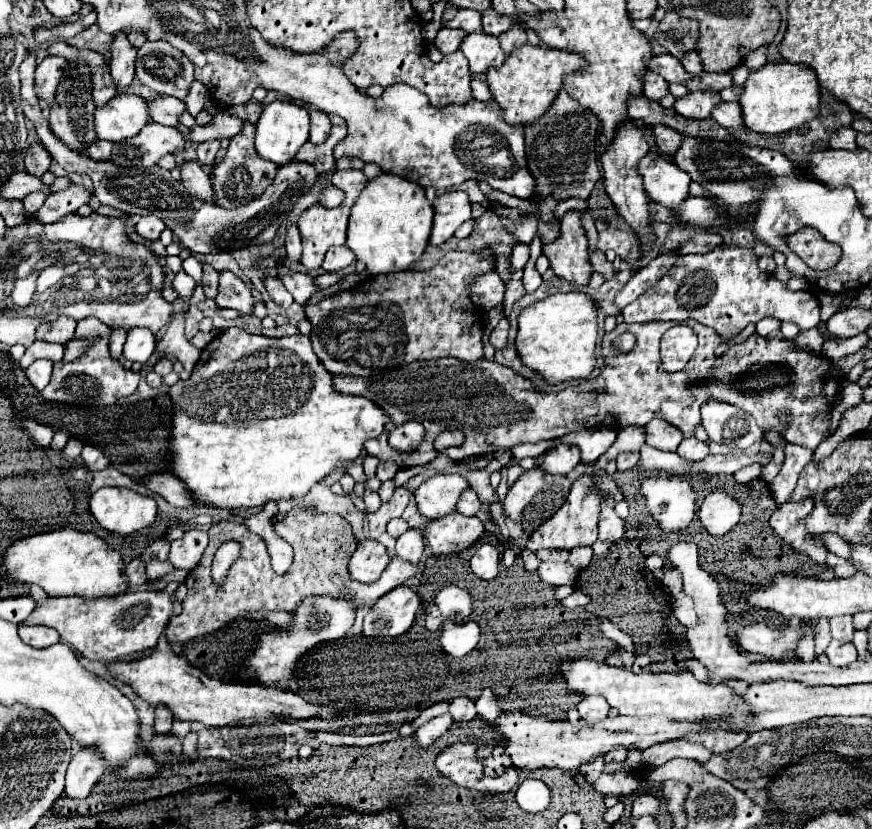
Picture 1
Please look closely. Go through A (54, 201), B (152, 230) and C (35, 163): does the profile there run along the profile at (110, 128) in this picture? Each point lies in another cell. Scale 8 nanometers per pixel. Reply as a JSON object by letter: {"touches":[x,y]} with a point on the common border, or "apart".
{"A":"apart","B":"apart","C":"apart"}

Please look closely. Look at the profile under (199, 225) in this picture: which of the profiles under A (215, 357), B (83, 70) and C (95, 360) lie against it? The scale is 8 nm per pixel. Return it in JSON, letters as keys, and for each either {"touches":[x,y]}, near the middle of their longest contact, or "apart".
{"A":"apart","B":{"touches":[60,139]},"C":"apart"}

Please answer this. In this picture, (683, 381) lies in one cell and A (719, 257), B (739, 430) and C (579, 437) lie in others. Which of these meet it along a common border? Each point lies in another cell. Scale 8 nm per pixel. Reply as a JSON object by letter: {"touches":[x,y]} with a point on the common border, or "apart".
{"A":{"touches":[649,321]},"B":{"touches":[735,406]},"C":{"touches":[587,428]}}

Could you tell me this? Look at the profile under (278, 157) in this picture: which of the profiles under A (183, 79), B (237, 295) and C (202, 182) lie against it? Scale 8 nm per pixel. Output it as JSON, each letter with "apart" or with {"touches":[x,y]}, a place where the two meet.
{"A":"apart","B":"apart","C":"apart"}

